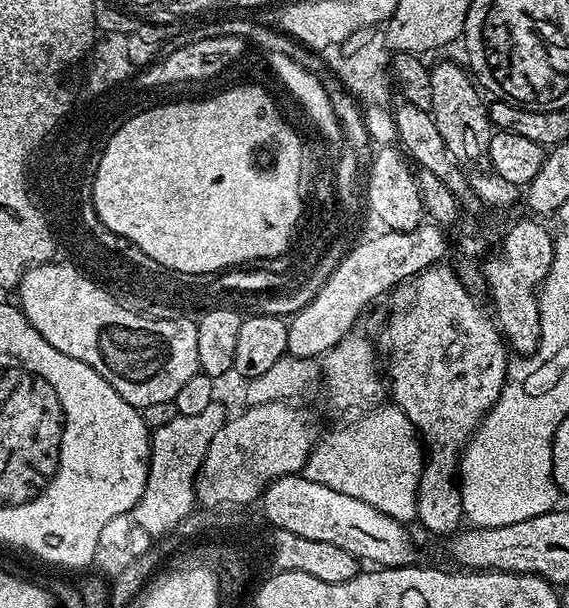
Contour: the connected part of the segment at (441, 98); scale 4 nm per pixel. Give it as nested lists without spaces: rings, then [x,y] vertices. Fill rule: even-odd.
[[[440,61],[430,69],[430,103],[434,123],[438,123],[438,132],[442,135],[442,143],[450,151],[450,155],[461,166],[476,165],[472,167],[484,167],[488,165],[488,152],[490,151],[490,139],[494,132],[494,126],[488,118],[488,105],[480,98],[481,90],[467,68],[455,65],[452,61]]]

